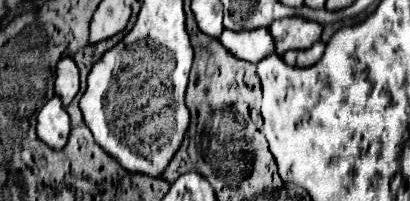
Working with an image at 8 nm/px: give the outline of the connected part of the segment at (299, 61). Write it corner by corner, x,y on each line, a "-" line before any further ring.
316,41
310,49
304,49
304,51
288,51
282,59
290,67
308,67
308,65
314,65
322,57
324,47
326,45
322,41

